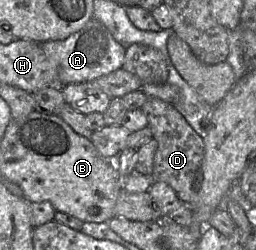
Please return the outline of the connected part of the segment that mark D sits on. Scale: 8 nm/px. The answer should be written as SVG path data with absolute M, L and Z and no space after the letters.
M147 97L140 109L146 115L148 127L157 142L152 180L167 183L183 203L190 205L193 201L194 182L204 157L203 139L187 123L183 115L168 102L157 97Z

